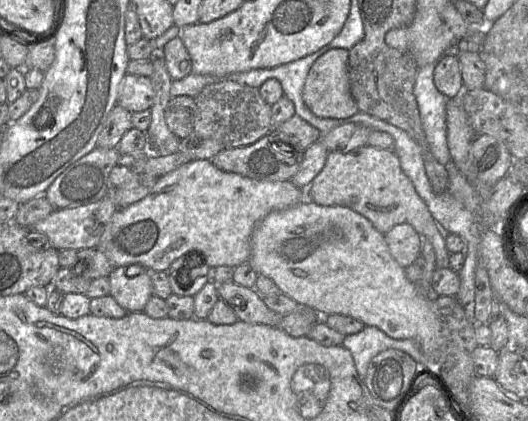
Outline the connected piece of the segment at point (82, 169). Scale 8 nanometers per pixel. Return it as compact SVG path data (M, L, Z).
M95 147L59 174L43 194L55 209L78 207L94 203L111 190L109 173L121 154L116 148Z

